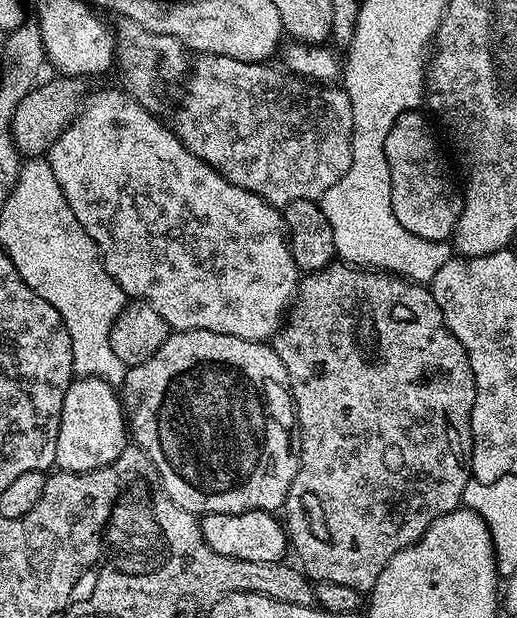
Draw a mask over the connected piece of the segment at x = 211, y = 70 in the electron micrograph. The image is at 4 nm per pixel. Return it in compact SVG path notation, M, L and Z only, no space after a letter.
M199 55L192 64L192 74L190 85L186 88L186 97L182 100L182 109L174 116L172 131L177 136L178 141L192 154L196 154L198 160L202 160L208 166L215 168L224 178L228 178L230 184L240 186L260 198L264 198L275 208L284 210L292 202L297 200L317 200L321 201L331 186L336 186L344 174L348 174L348 166L352 166L352 132L354 123L352 122L352 102L348 98L345 87L327 86L322 82L307 80L301 76L295 76L293 72L283 70L281 67L269 68L269 63L249 64L240 62L236 58L224 58L223 56Z

